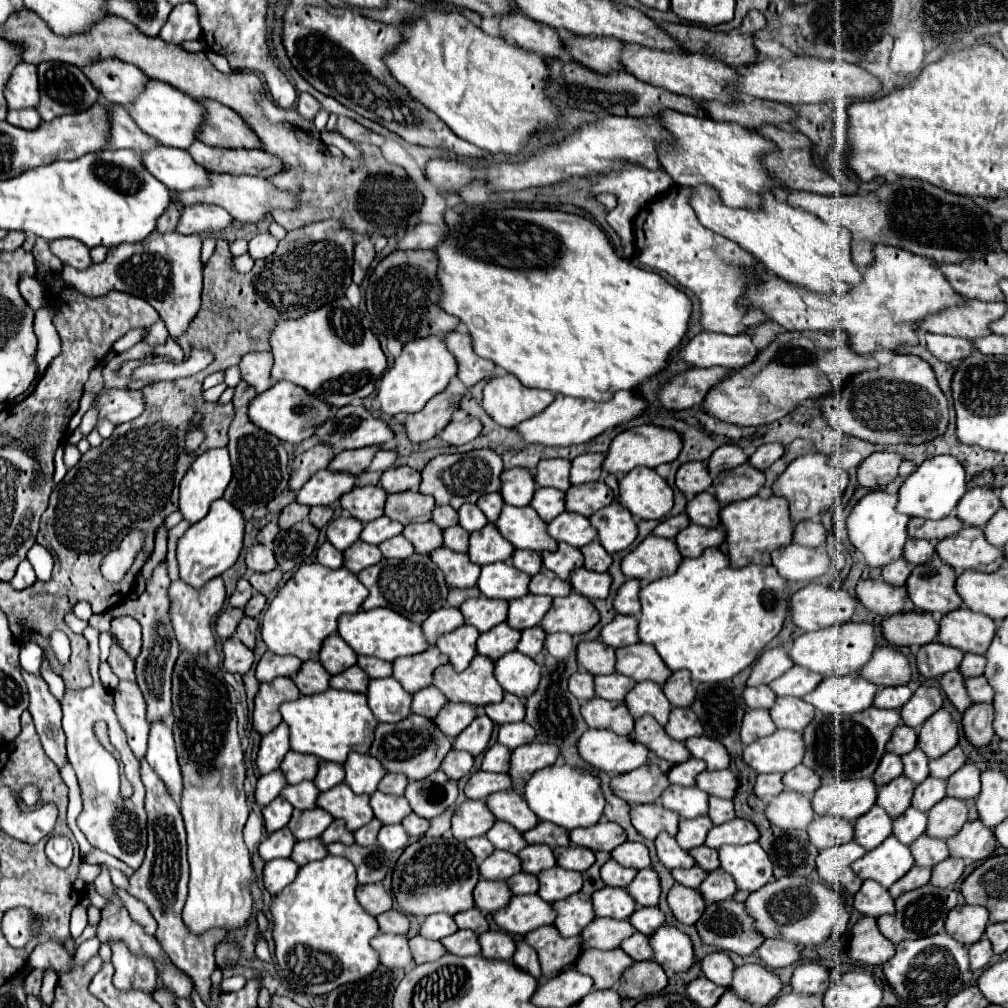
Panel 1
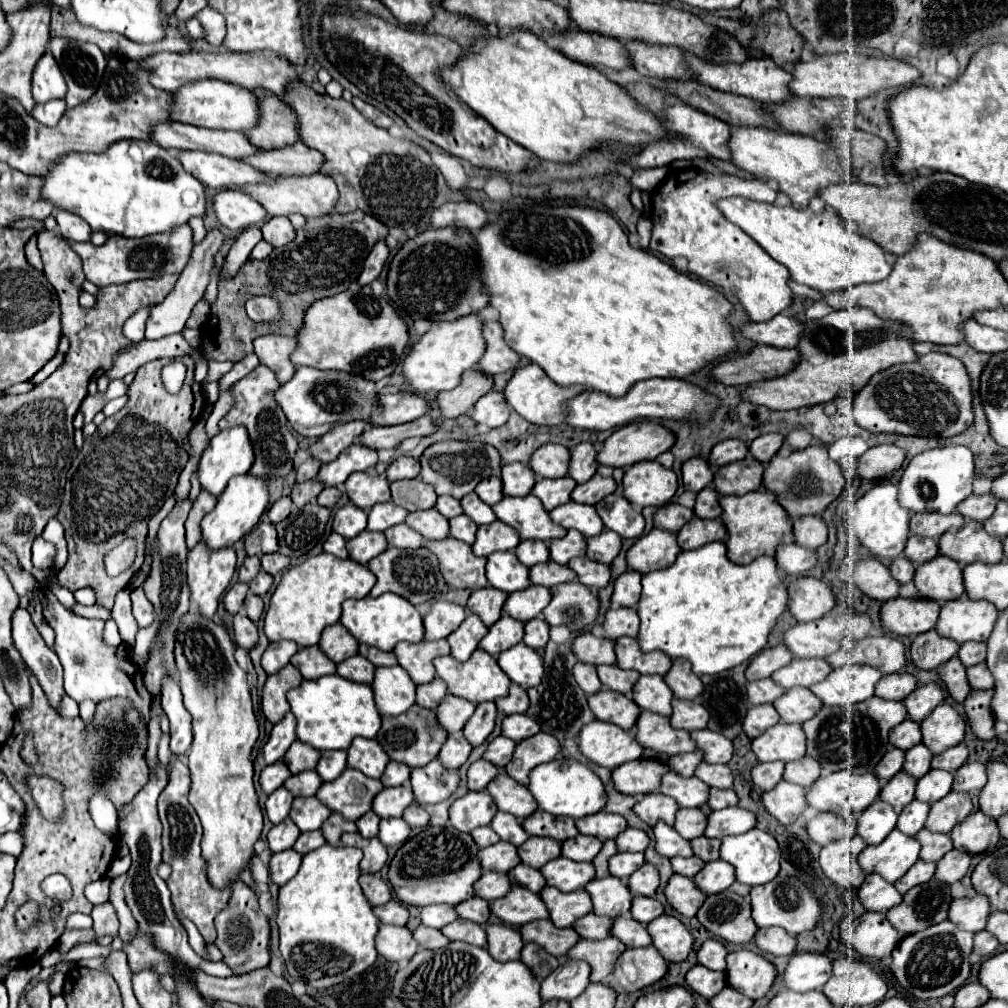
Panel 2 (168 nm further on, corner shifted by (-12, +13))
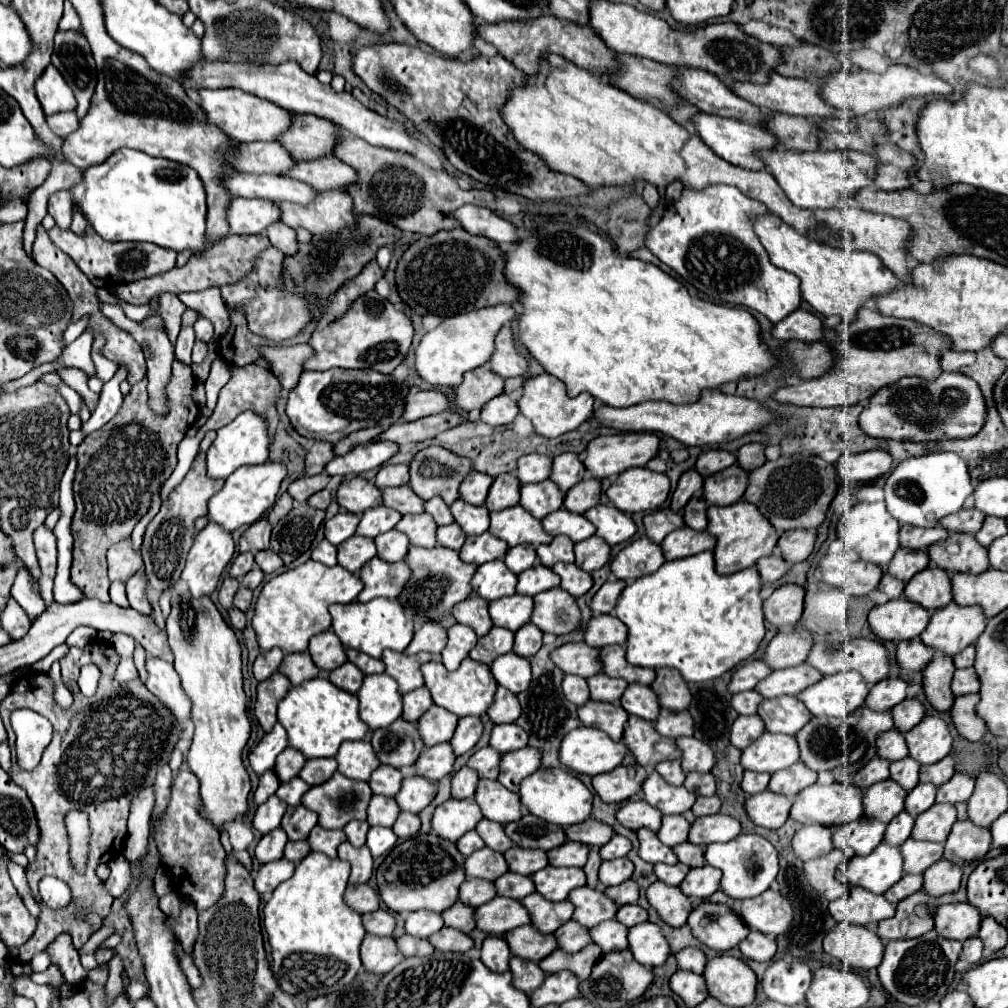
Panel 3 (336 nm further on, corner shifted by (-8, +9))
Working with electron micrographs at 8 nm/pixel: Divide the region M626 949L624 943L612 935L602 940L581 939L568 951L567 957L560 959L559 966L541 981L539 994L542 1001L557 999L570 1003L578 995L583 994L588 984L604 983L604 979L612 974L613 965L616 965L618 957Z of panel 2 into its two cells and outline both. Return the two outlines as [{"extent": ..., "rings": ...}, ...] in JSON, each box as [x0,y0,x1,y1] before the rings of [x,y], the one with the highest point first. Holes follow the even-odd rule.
[{"extent":[567,935,626,983],"rings":[[[612,935],[602,940],[581,939],[568,951],[567,958],[588,962],[592,967],[591,983],[604,983],[604,979],[612,974],[618,957],[626,949],[624,943]]]},{"extent":[539,957,591,1003],"rings":[[[563,957],[559,966],[541,981],[539,994],[542,1001],[557,999],[570,1003],[591,984],[591,970],[588,962]]]}]

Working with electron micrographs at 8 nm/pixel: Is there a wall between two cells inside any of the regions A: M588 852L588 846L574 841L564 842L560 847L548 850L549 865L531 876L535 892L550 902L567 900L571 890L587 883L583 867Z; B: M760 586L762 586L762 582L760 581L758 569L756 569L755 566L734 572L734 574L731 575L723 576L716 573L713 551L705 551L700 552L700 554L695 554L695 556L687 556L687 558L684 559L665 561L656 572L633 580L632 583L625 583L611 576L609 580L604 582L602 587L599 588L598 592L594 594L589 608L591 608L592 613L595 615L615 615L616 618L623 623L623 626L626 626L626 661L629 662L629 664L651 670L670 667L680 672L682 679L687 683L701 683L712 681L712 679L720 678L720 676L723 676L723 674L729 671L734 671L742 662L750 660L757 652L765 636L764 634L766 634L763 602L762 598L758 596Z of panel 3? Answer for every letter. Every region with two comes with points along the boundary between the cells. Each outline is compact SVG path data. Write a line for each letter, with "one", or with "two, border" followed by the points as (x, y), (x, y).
A: two, border (549, 865), (578, 866), (582, 868)
B: two, border (627, 583), (615, 601), (613, 614)

